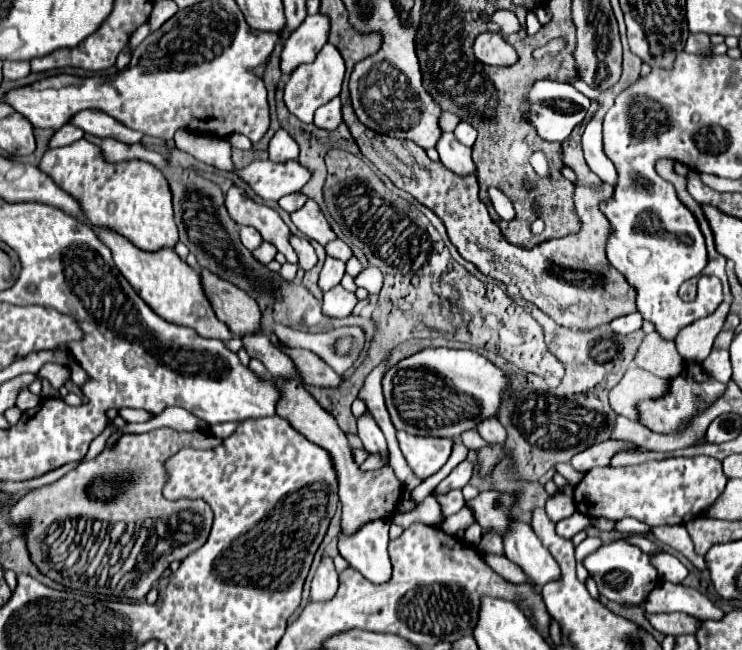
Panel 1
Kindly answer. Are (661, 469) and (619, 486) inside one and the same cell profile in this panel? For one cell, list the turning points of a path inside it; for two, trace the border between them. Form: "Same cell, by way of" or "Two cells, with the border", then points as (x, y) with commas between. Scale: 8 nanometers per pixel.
Same cell, by way of (630, 481)

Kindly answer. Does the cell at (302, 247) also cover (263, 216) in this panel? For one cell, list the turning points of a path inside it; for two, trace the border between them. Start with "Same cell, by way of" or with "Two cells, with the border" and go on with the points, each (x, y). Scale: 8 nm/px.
Two cells, with the border (291, 235), (289, 241), (292, 245), (292, 248), (294, 249), (294, 252), (296, 252), (296, 254), (298, 255), (298, 265)

